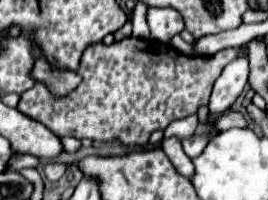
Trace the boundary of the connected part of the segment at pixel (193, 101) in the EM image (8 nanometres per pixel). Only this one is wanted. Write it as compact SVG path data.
M124 38L110 46L92 44L82 56L78 68L82 82L76 86L76 90L68 92L66 96L52 96L48 86L44 82L38 82L34 88L22 94L22 100L18 102L18 110L42 122L62 138L76 136L80 140L90 138L96 142L120 140L122 144L146 144L154 130L164 130L172 120L186 118L190 114L196 114L200 106L208 106L210 90L216 78L220 76L226 64L238 58L238 50L240 48L226 48L210 58L202 58L202 56L186 56L182 52L174 52L170 46L158 41L153 41L146 49L146 40L140 38Z

